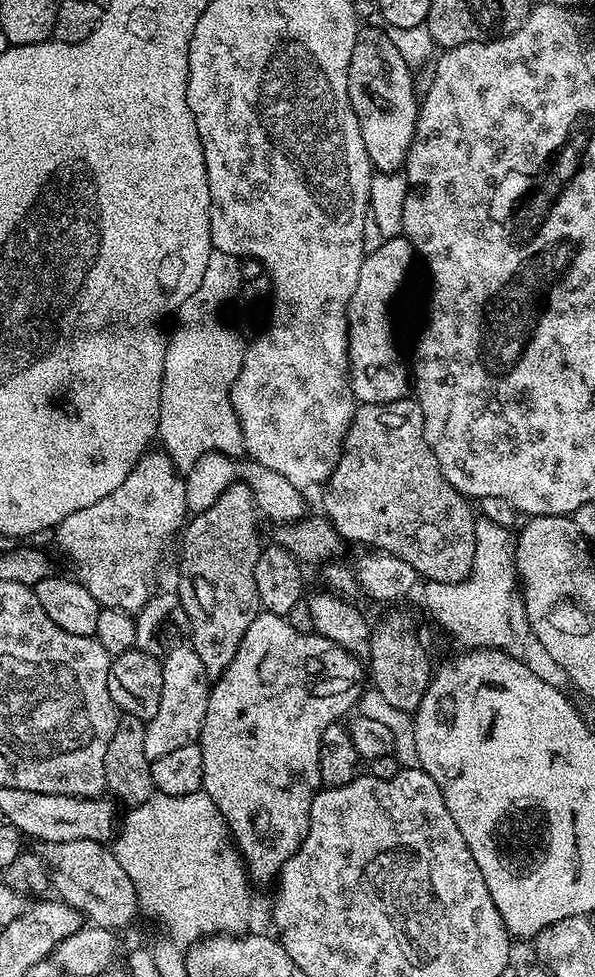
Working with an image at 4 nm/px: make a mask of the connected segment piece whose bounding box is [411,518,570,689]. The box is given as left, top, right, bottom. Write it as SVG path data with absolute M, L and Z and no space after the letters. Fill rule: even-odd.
M485 518L476 520L476 549L471 572L462 582L418 582L412 588L411 599L417 600L458 643L465 649L499 648L522 662L542 682L563 689L570 677L554 658L550 658L546 646L538 642L524 609L522 585L516 574L516 542L513 533L498 522Z

